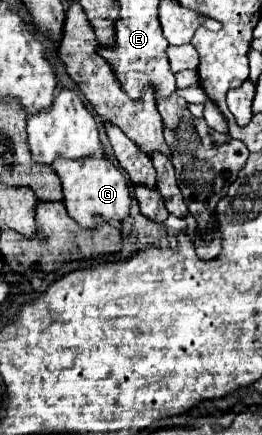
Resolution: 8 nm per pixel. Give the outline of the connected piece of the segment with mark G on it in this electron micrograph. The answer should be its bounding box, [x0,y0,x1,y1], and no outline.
[51,156,129,228]

